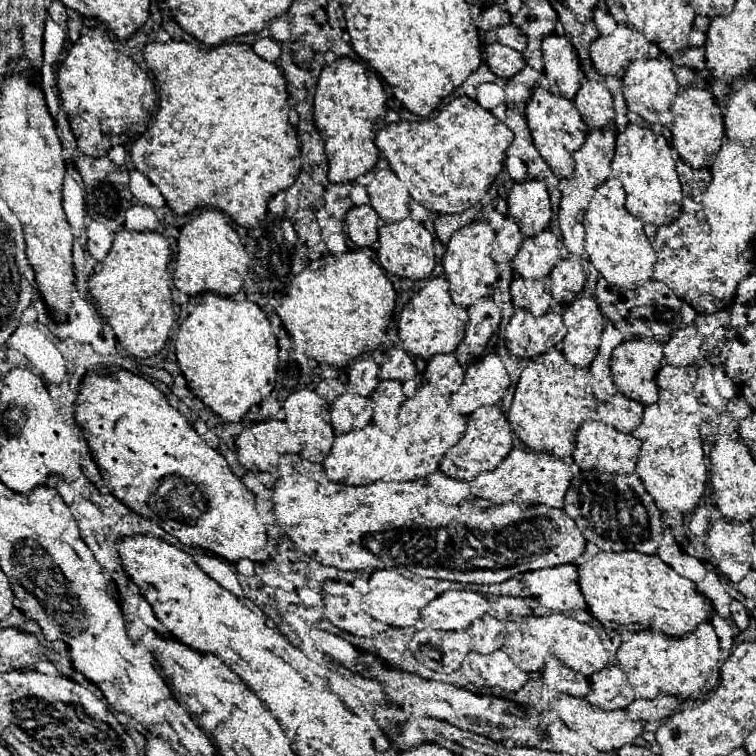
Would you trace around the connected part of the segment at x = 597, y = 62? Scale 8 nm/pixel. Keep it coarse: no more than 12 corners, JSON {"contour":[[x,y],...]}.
{"contour":[[618,20],[610,36],[590,44],[590,60],[604,74],[622,74],[650,40]]}

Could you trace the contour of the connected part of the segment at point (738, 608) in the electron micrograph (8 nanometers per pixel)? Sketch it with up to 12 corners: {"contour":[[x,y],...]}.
{"contour":[[730,602],[730,620],[744,628],[748,612],[744,604]]}

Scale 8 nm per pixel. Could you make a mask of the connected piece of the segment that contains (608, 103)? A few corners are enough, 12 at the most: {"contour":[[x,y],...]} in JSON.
{"contour":[[586,80],[574,104],[590,128],[614,116],[612,90]]}

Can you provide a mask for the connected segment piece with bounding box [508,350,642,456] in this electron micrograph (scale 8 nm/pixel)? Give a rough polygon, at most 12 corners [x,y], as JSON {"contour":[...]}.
{"contour":[[562,352],[524,368],[508,420],[532,450],[566,456],[580,422],[630,432],[642,404],[592,384]]}

